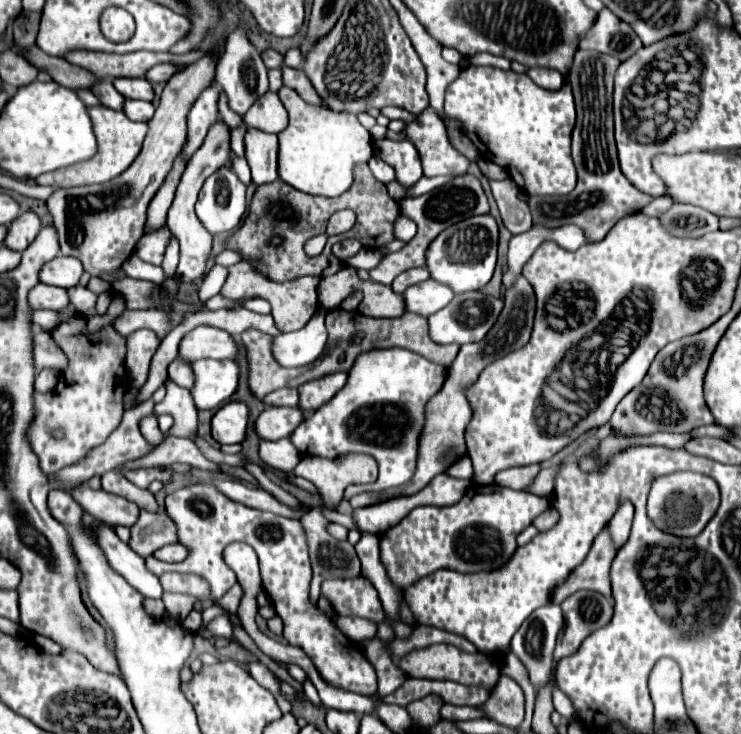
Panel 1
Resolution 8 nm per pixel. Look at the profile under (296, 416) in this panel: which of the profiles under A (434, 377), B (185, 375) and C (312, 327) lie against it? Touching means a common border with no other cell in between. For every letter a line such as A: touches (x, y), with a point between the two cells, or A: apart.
A: touches (298, 425)
B: apart
C: apart

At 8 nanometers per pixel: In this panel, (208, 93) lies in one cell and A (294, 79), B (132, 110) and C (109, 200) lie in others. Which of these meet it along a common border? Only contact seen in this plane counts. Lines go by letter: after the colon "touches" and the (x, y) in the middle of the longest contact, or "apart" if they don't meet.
A: apart
B: apart
C: touches (188, 111)

